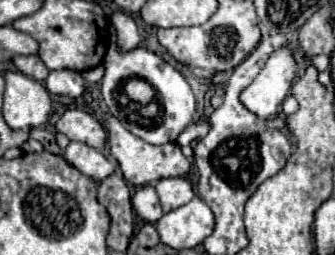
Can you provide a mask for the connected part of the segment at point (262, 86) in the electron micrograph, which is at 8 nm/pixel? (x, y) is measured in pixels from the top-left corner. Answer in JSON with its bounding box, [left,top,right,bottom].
[242,47,298,119]

